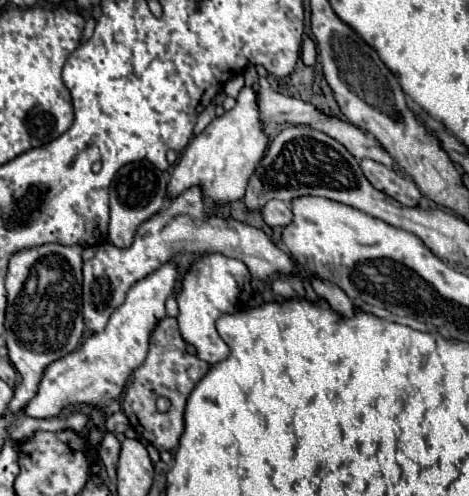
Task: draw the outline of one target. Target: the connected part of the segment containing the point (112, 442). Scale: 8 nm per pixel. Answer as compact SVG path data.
M105 432L105 438L103 438L101 446L97 448L97 452L99 452L99 460L101 460L105 472L107 472L107 476L109 476L111 480L115 480L115 468L117 468L119 450L121 450L119 440L117 440L111 432Z

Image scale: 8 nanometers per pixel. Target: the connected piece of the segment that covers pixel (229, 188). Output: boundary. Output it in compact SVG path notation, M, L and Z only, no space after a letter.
M243 86L235 108L217 116L193 142L185 148L179 164L175 166L169 192L171 196L181 194L183 190L199 184L215 204L227 204L233 200L241 200L245 196L245 188L249 176L255 172L261 156L265 156L265 148L269 144L269 136L265 134L265 126L261 124L259 114L259 92L251 86Z

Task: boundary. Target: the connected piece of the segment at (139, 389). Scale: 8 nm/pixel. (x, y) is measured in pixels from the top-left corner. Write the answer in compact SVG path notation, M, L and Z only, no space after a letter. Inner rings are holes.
M165 316L163 320L157 322L157 328L153 328L149 336L149 352L139 366L127 388L125 388L125 398L123 398L123 412L129 418L129 424L137 430L139 436L143 436L147 442L151 442L159 452L171 452L179 444L179 436L183 432L183 408L187 402L189 392L193 386L205 376L209 370L209 364L199 360L197 356L189 354L185 348L185 342L179 334L177 320ZM157 396L169 396L171 398L171 410L165 414L159 414L155 410L155 400Z

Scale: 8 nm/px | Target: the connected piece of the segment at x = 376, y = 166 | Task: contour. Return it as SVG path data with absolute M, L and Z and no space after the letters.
M361 160L361 170L365 178L373 184L373 188L393 196L397 202L405 206L417 206L421 200L421 192L413 184L413 180L401 176L399 172L375 162L375 160Z

